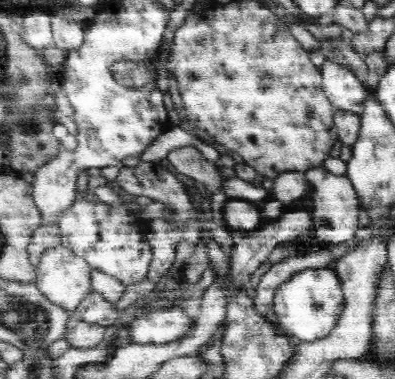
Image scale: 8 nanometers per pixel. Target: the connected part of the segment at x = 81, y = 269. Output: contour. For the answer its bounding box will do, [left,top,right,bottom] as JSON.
[36,245,91,327]

